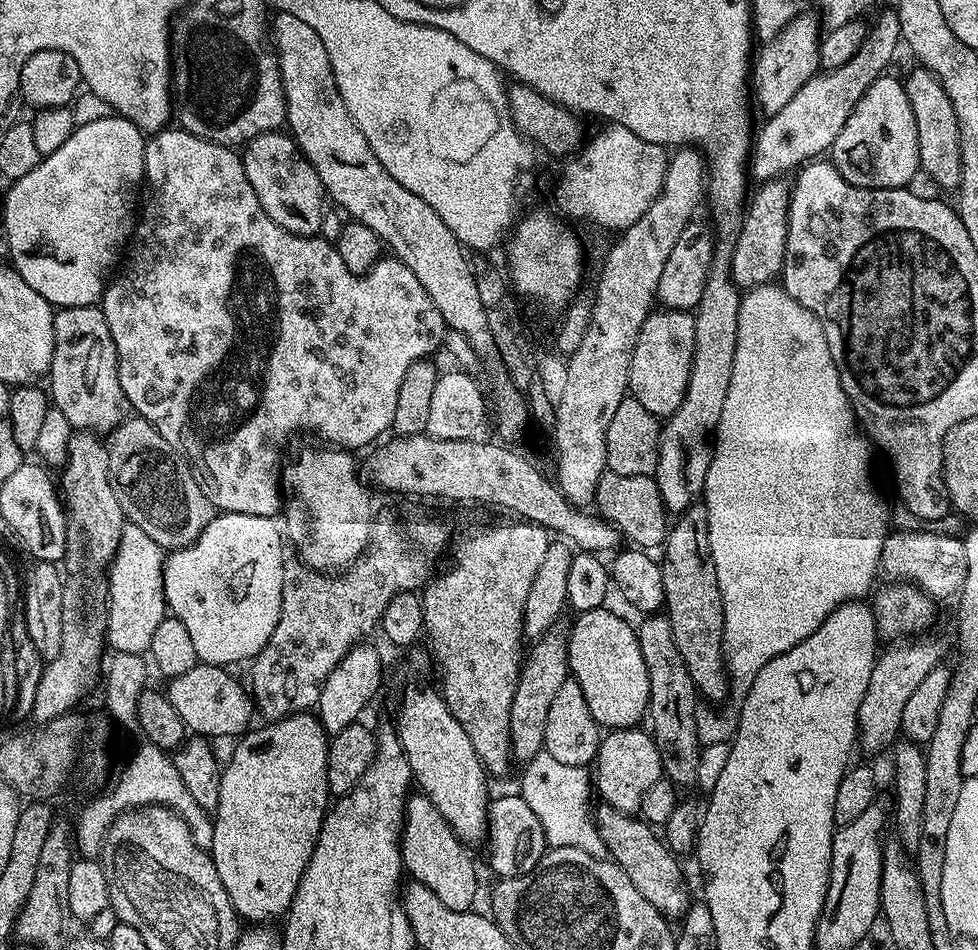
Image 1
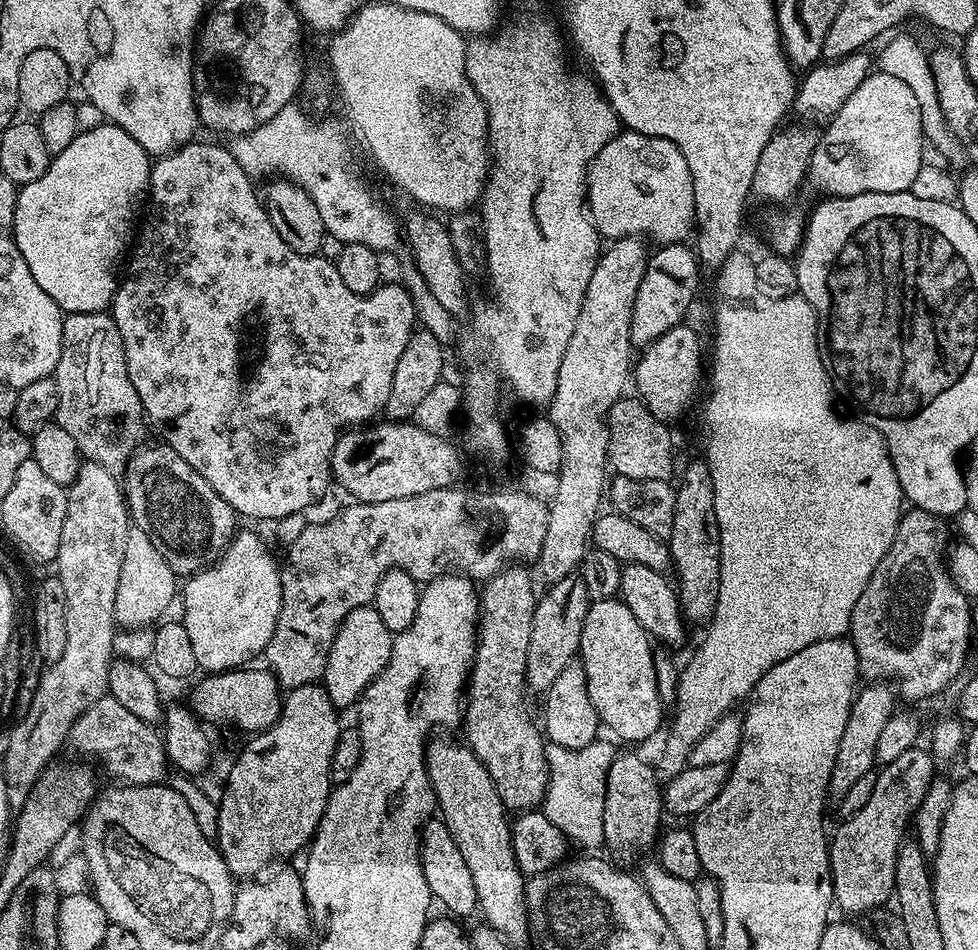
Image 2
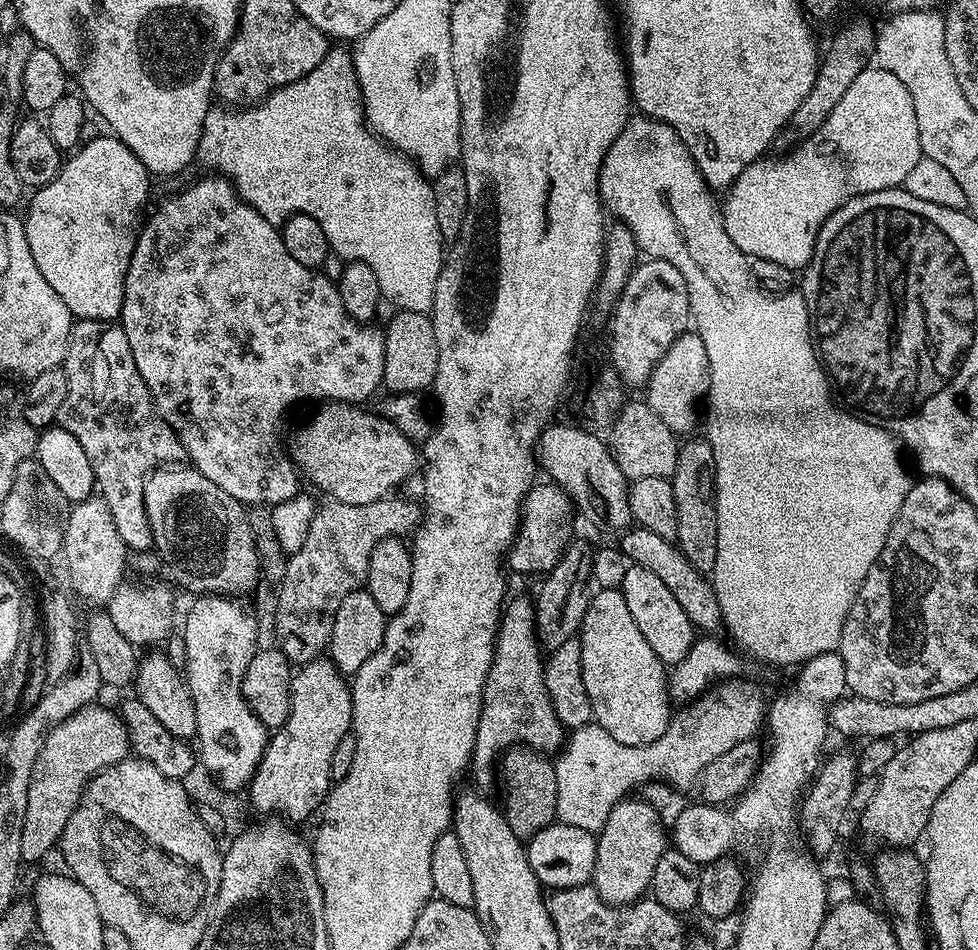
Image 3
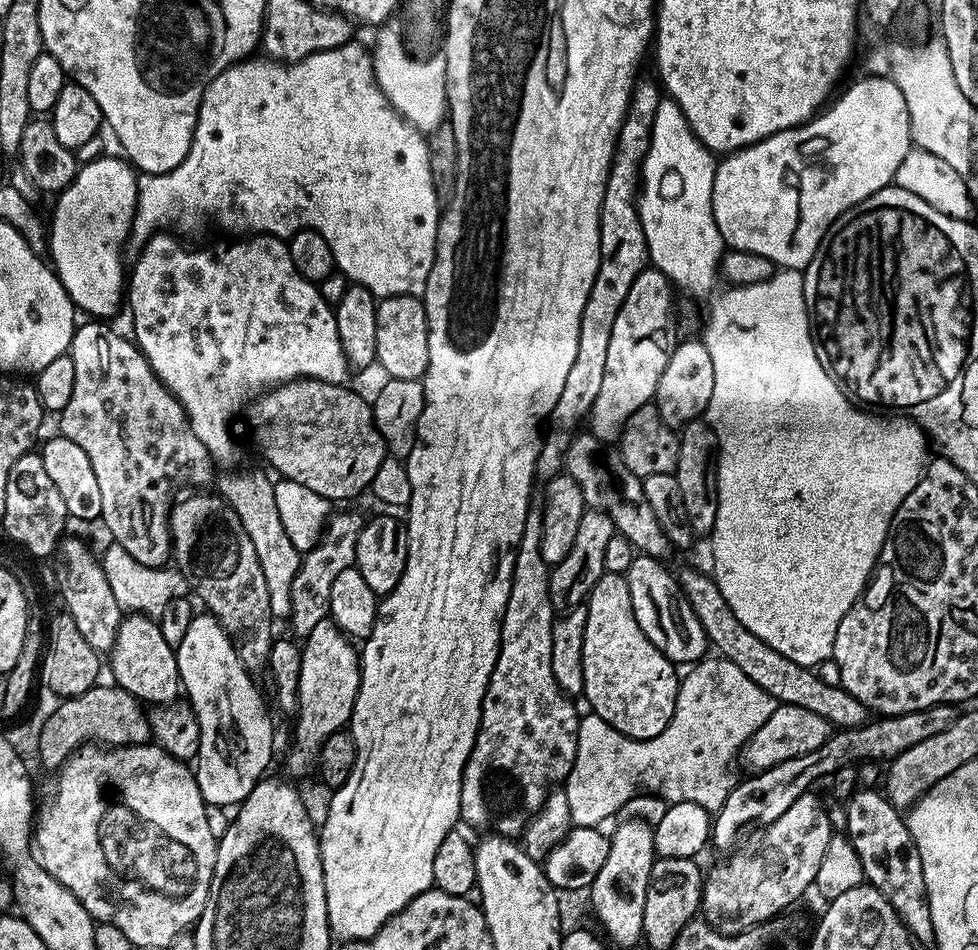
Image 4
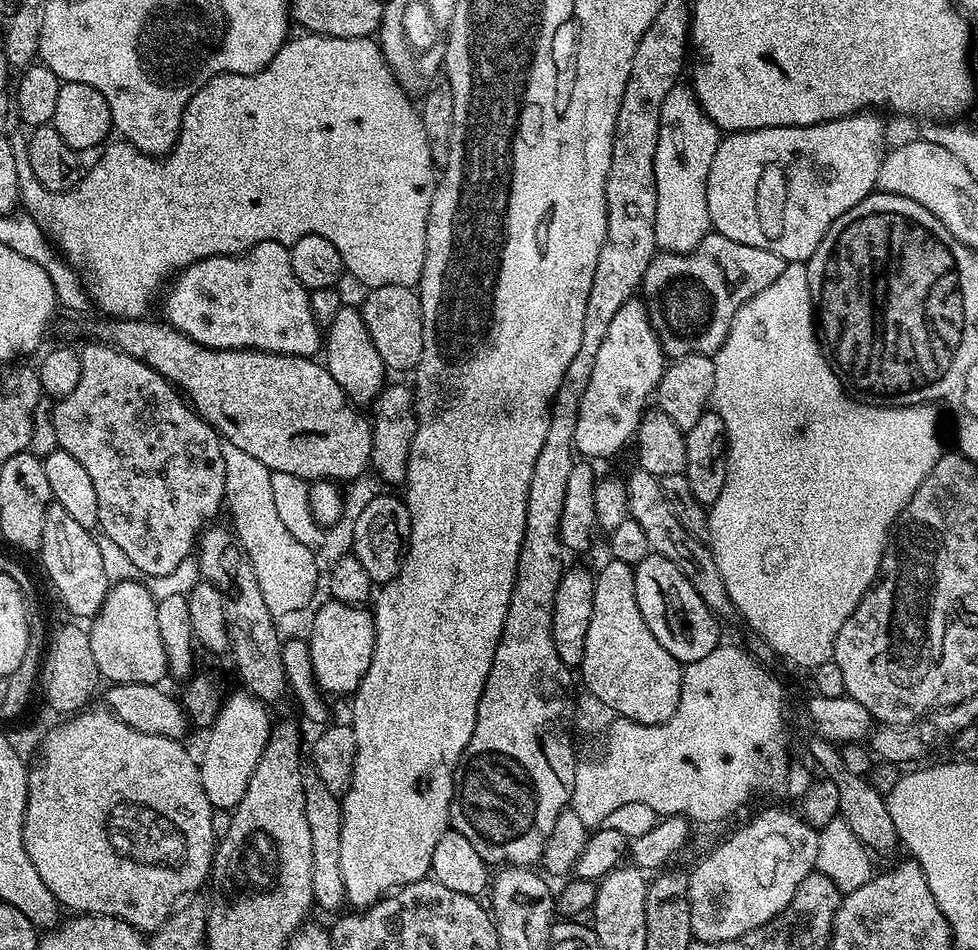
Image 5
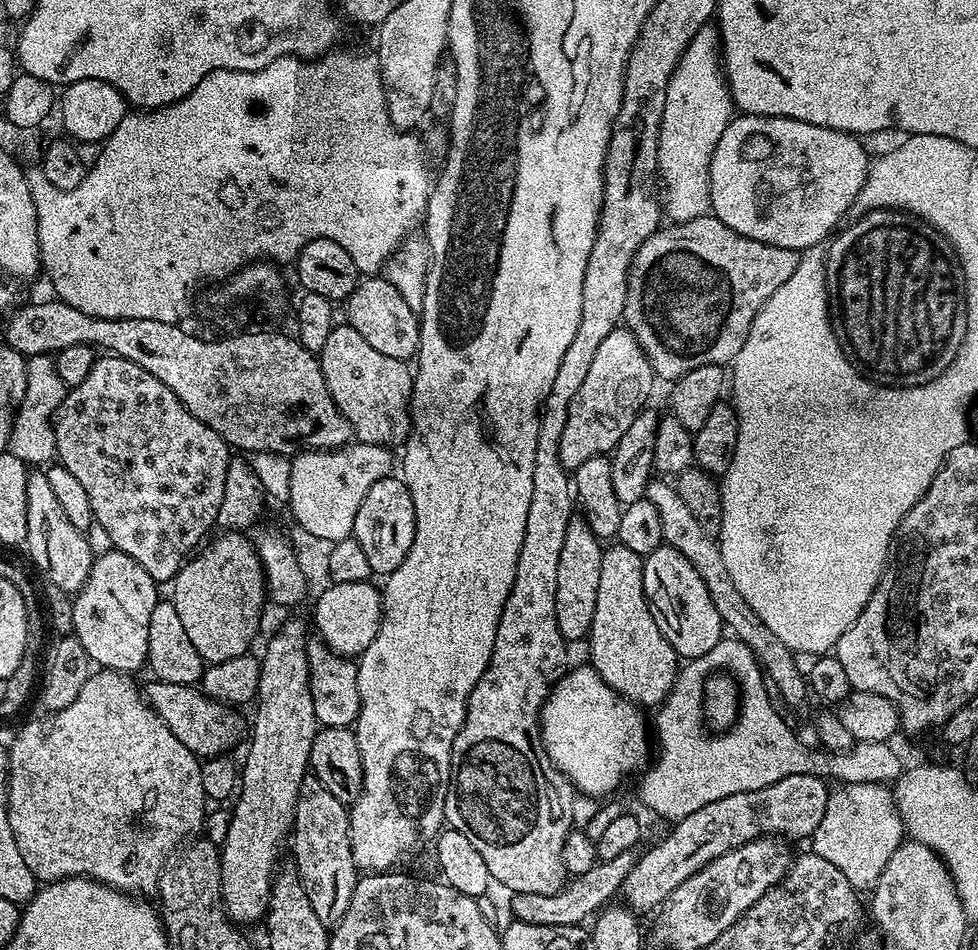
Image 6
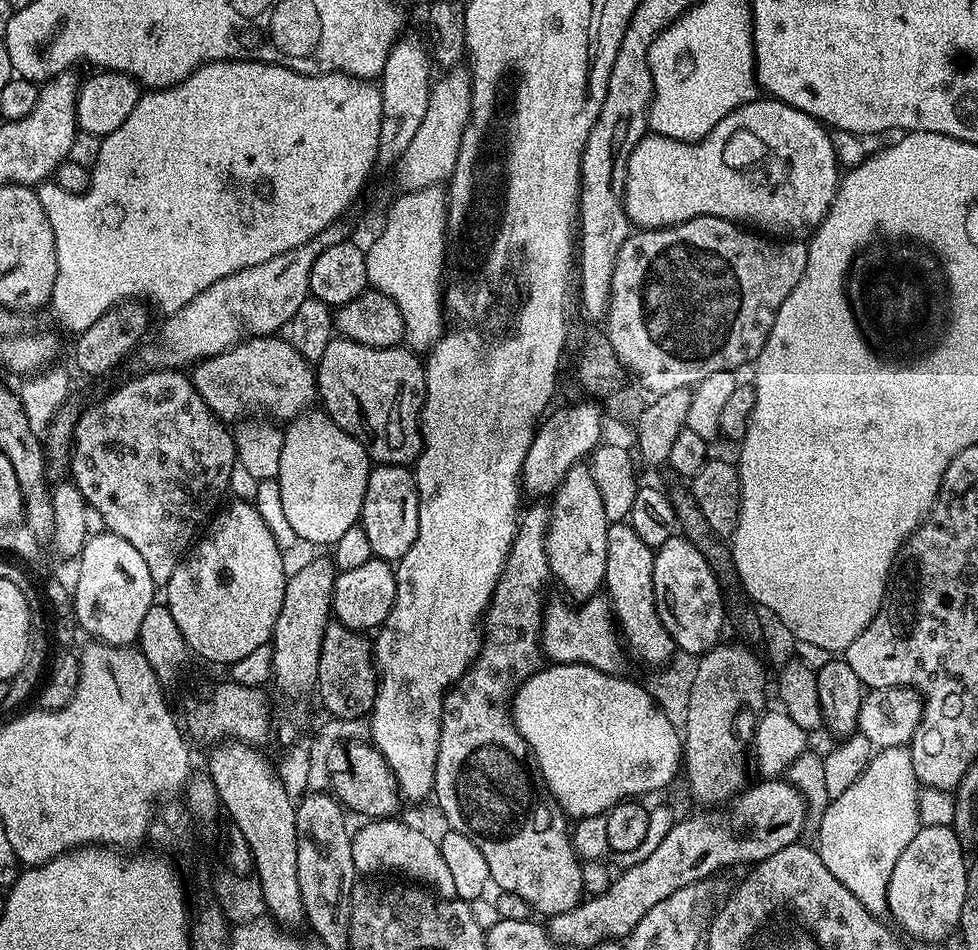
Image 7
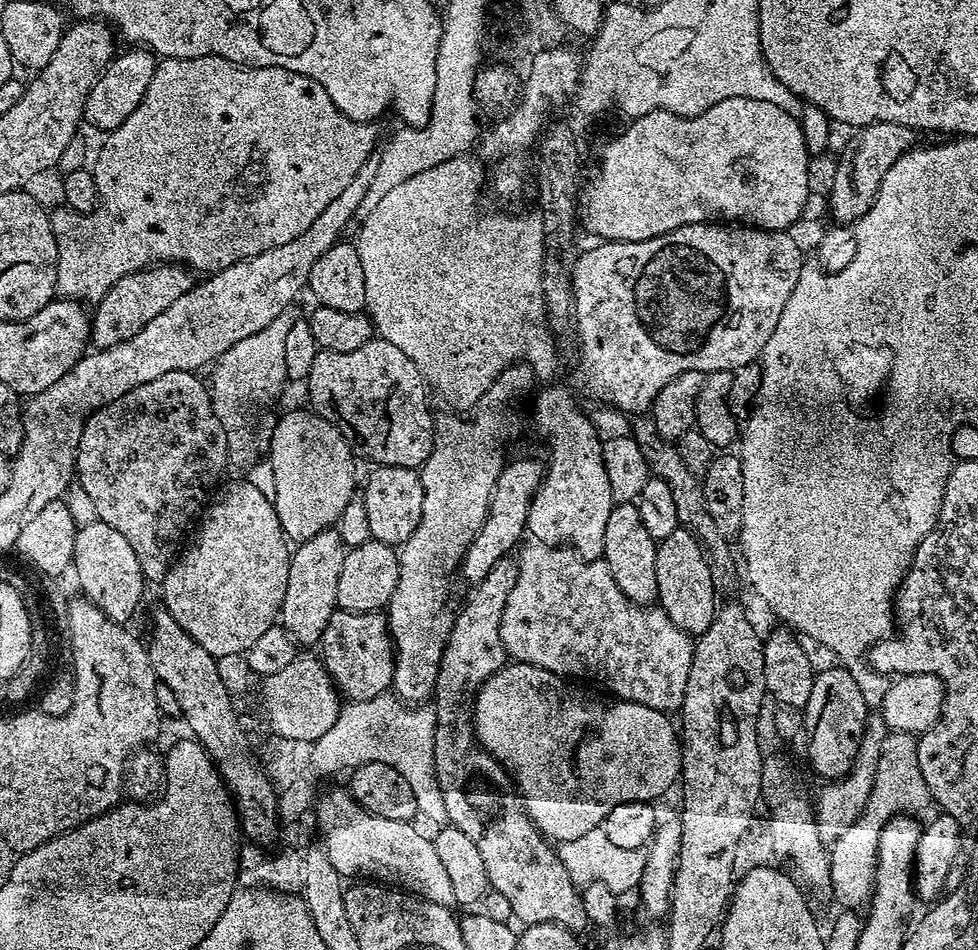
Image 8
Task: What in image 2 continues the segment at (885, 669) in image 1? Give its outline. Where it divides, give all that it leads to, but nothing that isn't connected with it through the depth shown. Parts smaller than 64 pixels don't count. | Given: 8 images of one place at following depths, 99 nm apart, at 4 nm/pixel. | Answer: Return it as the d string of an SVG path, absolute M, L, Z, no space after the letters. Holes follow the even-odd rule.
M868 682L857 691L856 698L852 702L850 718L846 722L846 730L842 730L842 738L838 742L838 758L834 758L834 770L832 771L832 783L830 792L833 797L840 797L862 778L862 774L873 771L877 767L876 747L886 722L892 713L897 711L897 693L893 685L888 682Z

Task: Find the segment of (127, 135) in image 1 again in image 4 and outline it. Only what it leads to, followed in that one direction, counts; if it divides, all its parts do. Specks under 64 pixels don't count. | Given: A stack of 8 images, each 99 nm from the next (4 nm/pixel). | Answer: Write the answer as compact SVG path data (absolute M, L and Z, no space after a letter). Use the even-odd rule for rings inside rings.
M100 156L89 164L81 163L77 167L76 177L70 182L70 186L66 186L55 197L56 209L52 212L52 224L50 220L46 228L46 256L52 271L62 282L66 294L77 309L81 313L89 312L92 315L89 317L92 318L111 318L115 312L120 311L126 296L124 243L129 243L132 223L136 217L138 173L127 159L116 156Z

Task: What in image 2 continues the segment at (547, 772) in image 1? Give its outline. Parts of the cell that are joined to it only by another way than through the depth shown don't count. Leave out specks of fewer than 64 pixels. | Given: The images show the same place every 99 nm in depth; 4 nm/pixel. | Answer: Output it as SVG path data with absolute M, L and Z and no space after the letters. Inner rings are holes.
M597 738L591 744L581 748L567 748L551 742L545 743L544 753L548 763L548 789L544 795L542 811L562 834L567 836L573 845L581 844L581 849L596 850L604 842L604 803L606 802L606 778L613 760L616 759L617 749L612 749L603 738Z

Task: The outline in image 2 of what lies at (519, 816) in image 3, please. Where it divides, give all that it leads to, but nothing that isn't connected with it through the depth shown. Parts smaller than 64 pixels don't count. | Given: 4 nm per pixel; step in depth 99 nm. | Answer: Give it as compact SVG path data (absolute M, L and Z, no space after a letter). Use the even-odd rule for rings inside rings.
M506 566L496 575L487 577L483 581L484 588L482 584L479 589L480 614L476 652L472 656L472 670L468 673L466 685L466 703L462 708L463 739L482 762L482 766L486 766L494 782L494 790L498 790L498 798L502 798L505 809L512 814L539 809L548 789L548 763L544 753L546 740L541 729L532 725L532 720L524 709L526 650L530 647L530 622L534 618L538 599L538 592L532 589L532 576L524 568L527 567Z

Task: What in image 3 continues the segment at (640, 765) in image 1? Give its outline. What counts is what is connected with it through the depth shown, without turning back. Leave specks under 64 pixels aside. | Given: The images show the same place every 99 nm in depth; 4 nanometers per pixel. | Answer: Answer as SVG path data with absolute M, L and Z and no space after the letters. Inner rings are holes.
M625 798L616 803L596 841L598 858L591 883L605 902L617 906L633 904L651 889L654 866L658 866L658 858L662 858L670 844L666 820L664 824L659 810L644 800L632 799Z

